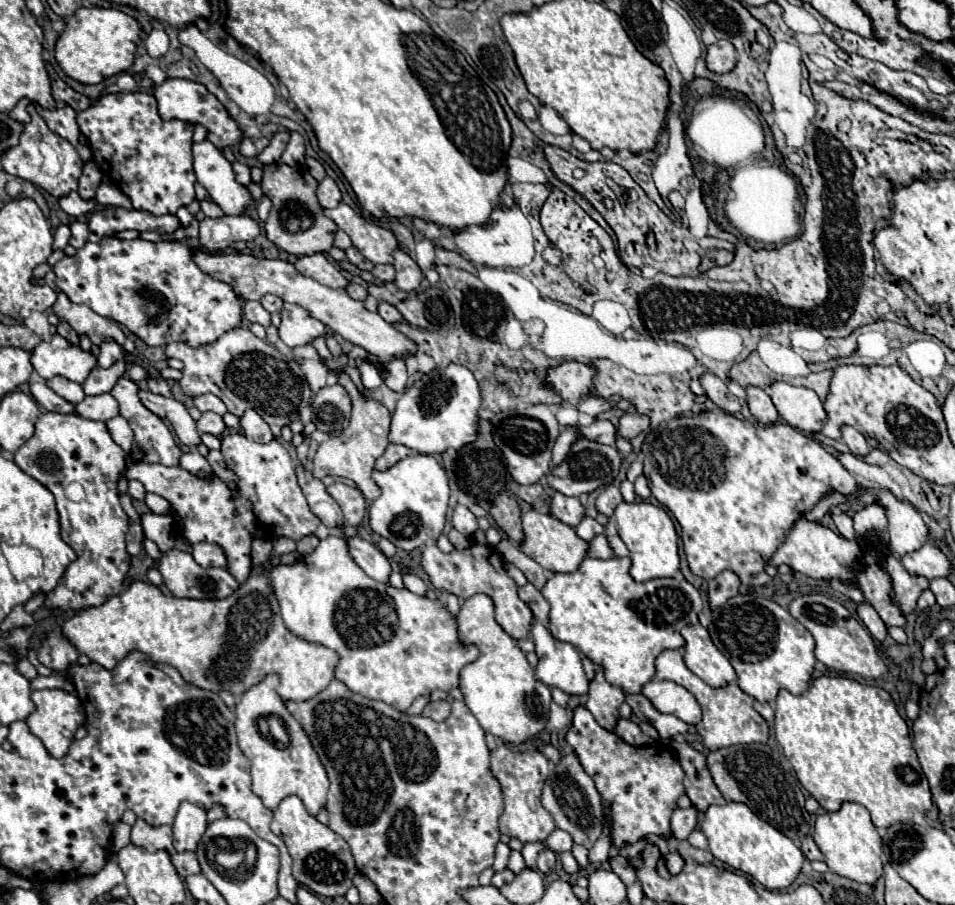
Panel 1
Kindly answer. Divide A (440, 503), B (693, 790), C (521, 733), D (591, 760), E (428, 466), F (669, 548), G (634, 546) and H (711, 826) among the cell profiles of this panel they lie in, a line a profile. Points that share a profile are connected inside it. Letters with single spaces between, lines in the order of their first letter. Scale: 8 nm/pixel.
A E
B
C
D
F G
H

